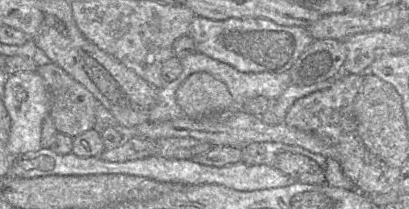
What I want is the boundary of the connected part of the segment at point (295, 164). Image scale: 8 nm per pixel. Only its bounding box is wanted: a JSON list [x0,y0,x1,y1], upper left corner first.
[273,152,324,184]

